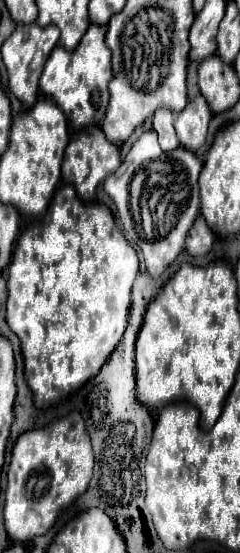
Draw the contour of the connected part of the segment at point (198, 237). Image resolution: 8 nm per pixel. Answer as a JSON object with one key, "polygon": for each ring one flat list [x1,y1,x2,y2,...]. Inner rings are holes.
{"polygon":[[198,215,198,219,194,221,194,225,186,237,186,251,194,257,206,255,212,249,212,243,214,243,214,233,206,225,204,217]]}

